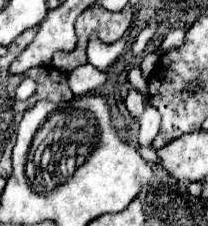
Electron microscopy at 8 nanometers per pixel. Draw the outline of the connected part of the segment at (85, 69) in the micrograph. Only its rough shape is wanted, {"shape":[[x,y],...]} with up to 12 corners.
{"shape":[[91,63],[67,75],[75,95],[101,87],[107,73],[93,69]]}

